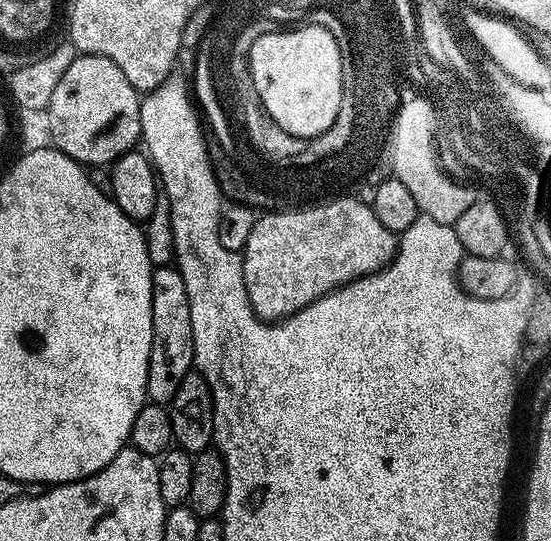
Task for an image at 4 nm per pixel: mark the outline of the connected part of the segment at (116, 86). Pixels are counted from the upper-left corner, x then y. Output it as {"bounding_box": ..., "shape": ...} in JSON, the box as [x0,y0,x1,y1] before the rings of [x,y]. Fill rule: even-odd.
{"bounding_box":[46,53,141,167],"shape":[[[80,53],[74,58],[65,74],[61,76],[53,91],[51,103],[46,110],[52,120],[52,136],[54,145],[62,152],[69,155],[73,161],[84,167],[104,166],[115,162],[128,150],[136,149],[141,138],[141,101],[140,91],[125,80],[125,72],[113,64],[105,56]]]}

